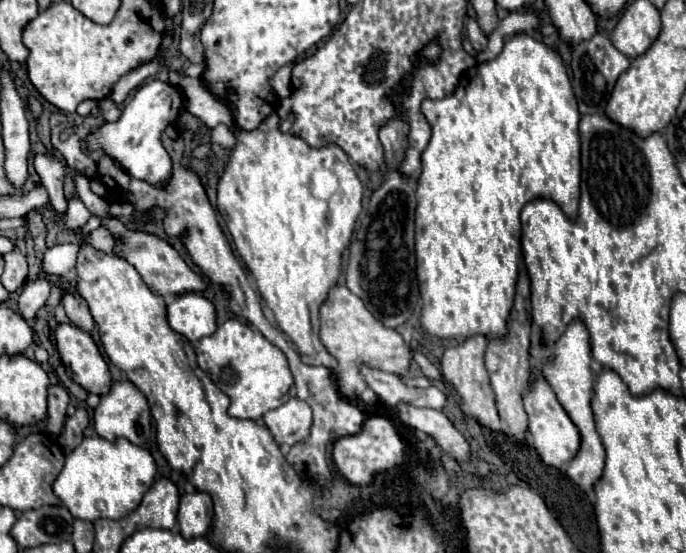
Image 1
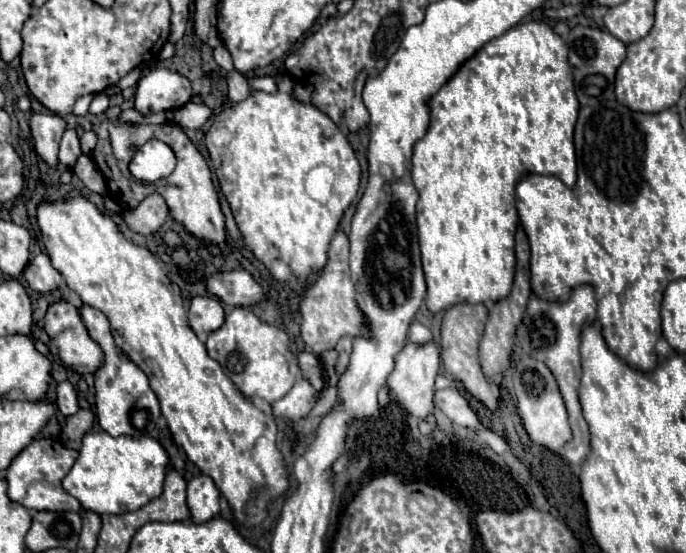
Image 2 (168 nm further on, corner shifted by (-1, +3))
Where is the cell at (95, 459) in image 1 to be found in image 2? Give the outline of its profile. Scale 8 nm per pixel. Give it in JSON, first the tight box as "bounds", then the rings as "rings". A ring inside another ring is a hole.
{"bounds":[63,431,169,513],"rings":[[[107,431],[87,433],[79,451],[79,459],[63,479],[63,489],[81,501],[85,511],[129,513],[137,511],[163,493],[169,455],[163,445],[147,435],[111,437]]]}

